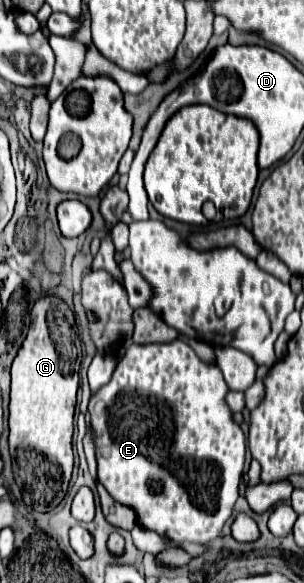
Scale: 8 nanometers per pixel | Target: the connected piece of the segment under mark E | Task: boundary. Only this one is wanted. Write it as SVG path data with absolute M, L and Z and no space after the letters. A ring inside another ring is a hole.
M175 340L169 344L131 344L129 350L125 352L125 356L119 360L113 378L101 386L101 390L97 390L97 394L91 396L89 400L89 424L93 426L93 434L95 434L95 446L97 446L97 464L99 464L99 482L105 486L105 490L115 498L115 502L129 506L135 510L137 514L137 522L147 528L157 532L159 536L169 538L171 542L183 544L183 542L191 542L191 544L209 544L211 540L215 540L221 534L223 524L227 522L227 518L233 512L233 506L239 498L239 482L243 476L243 466L245 466L245 434L241 430L241 426L233 420L233 412L229 410L227 402L225 402L225 394L229 392L229 386L223 380L223 374L217 366L209 366L205 362L199 360L199 356L195 354L195 350L183 342L183 340ZM155 482L161 482L161 492L155 490Z

